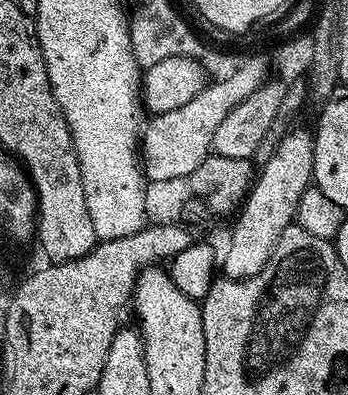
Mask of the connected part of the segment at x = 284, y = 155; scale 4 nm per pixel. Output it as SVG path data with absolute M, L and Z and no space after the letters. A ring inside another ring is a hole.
M294 126L280 141L267 164L259 168L245 202L236 216L237 224L229 235L229 248L223 251L223 275L226 279L250 279L266 265L283 229L297 218L297 206L305 190L313 183L313 136L305 127Z

